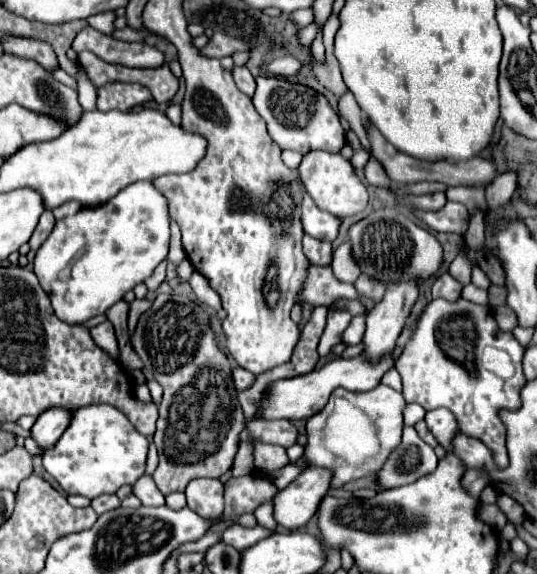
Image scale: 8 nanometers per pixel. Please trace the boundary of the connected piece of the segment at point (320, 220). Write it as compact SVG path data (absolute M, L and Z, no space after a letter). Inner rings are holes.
M296 171L297 179L303 190L303 216L301 216L301 222L303 222L303 230L317 238L317 240L323 240L323 242L333 242L335 236L337 236L337 230L339 230L339 224L341 220L335 218L333 214L329 212L323 212L315 206L315 202L311 200L311 196L307 194L307 190L303 188L303 183L300 179L298 171Z

